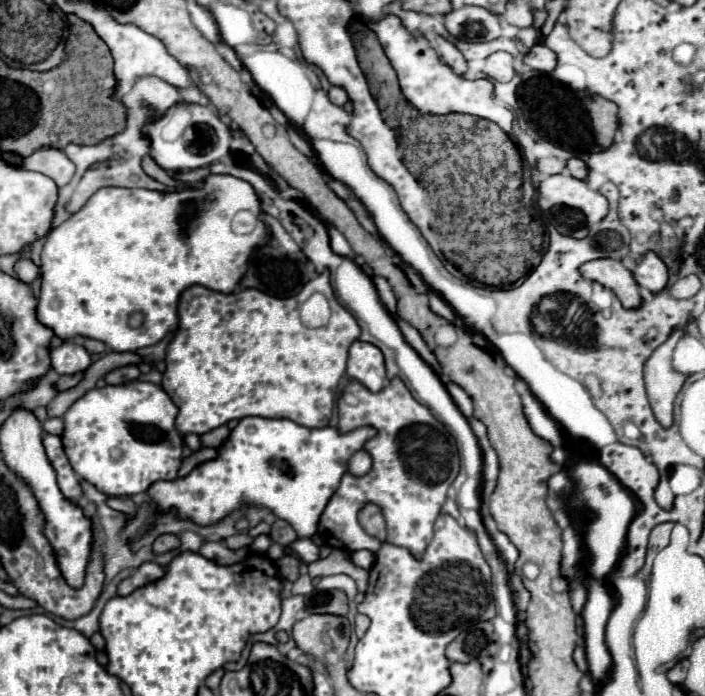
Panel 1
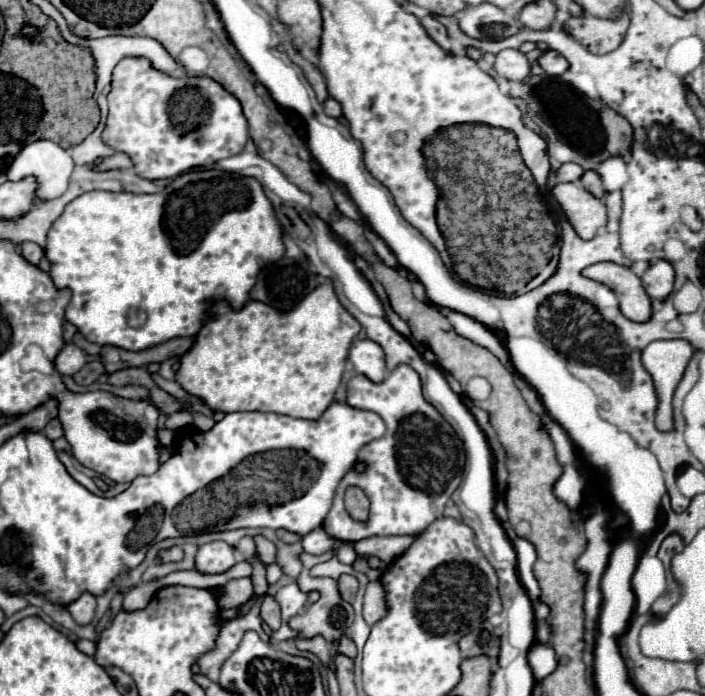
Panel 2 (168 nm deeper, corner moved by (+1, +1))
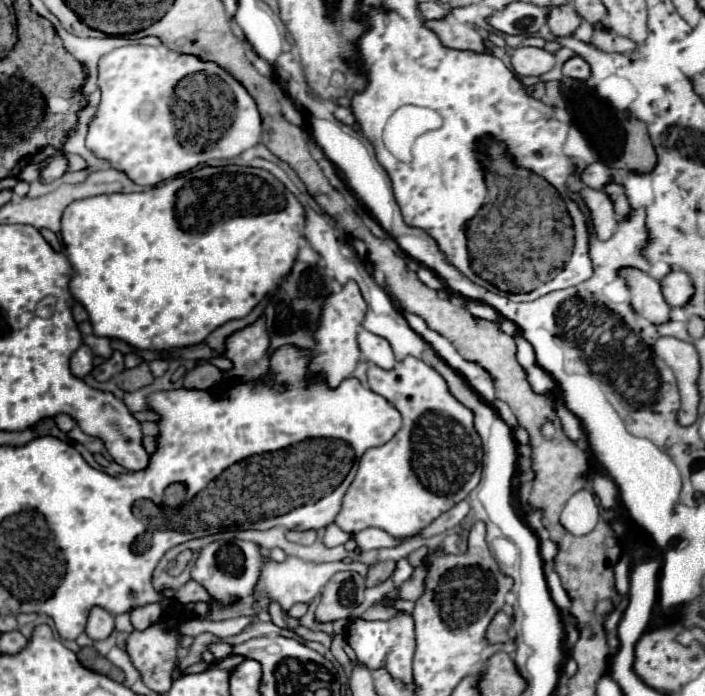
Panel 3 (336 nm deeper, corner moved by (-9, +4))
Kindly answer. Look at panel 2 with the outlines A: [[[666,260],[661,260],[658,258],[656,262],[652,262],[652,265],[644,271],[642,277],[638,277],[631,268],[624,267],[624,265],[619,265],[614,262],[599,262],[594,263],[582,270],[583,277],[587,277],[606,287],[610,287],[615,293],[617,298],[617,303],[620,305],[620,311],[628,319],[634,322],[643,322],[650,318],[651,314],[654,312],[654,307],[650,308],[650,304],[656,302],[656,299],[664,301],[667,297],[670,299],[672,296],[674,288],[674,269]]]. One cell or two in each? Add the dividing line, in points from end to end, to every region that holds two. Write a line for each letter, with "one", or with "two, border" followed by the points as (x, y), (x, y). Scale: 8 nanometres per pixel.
A: two, border (640, 277), (641, 285), (653, 301)

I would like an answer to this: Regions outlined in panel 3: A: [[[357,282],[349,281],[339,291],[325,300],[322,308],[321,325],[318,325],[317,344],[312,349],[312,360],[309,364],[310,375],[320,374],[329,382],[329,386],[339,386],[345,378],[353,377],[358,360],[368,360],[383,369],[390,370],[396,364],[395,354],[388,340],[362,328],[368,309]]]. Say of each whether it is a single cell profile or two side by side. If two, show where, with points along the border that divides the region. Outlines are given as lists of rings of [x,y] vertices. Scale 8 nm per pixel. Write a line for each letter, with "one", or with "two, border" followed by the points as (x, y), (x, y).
A: two, border (362, 328), (357, 333), (356, 341), (363, 359)

